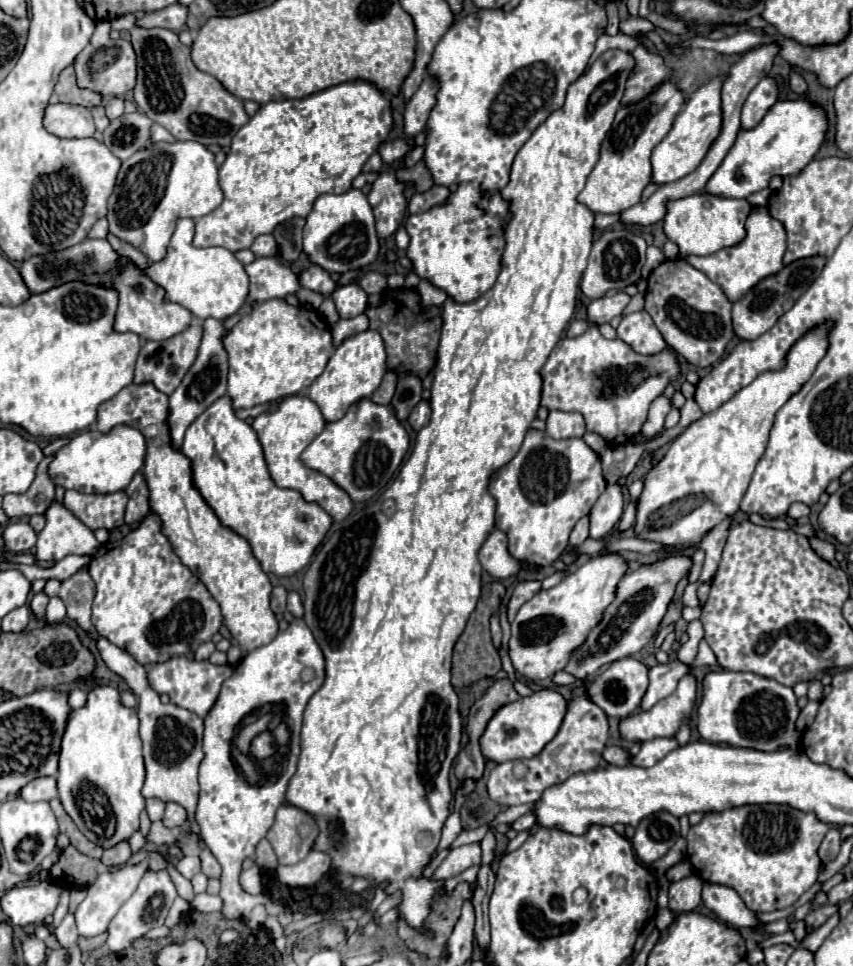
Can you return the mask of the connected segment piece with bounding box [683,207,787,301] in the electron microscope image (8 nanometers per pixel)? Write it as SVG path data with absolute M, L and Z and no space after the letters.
M753 207L747 221L745 221L745 231L747 235L731 247L721 249L719 253L707 255L707 257L697 257L697 255L687 255L683 257L687 263L691 263L695 269L707 273L711 281L721 285L721 289L731 297L731 301L737 301L743 297L753 285L757 285L763 277L769 277L771 273L777 273L783 267L783 253L785 253L785 229L781 221L773 219L767 207Z

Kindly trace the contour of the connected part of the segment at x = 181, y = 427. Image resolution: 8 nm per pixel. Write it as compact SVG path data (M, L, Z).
M209 317L203 321L203 339L199 345L199 353L187 375L183 377L181 385L175 389L175 393L169 397L169 417L167 417L167 427L169 427L169 437L171 437L171 447L181 449L183 435L187 427L203 413L215 399L223 397L227 393L227 371L229 371L229 359L227 359L227 349L223 345L223 337L229 333L225 323L221 319Z

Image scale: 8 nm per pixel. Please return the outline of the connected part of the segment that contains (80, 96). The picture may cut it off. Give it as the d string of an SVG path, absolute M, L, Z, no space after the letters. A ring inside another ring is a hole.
M67 67L59 77L59 83L55 85L55 93L51 97L51 103L75 103L75 105L83 105L87 109L93 109L93 107L101 105L103 101L97 93L87 93L87 89L79 89L75 85L73 67Z

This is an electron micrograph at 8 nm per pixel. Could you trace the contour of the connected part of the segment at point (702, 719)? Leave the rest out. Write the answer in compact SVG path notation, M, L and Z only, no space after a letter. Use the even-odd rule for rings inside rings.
M717 669L709 671L703 679L703 695L697 707L697 729L699 735L709 743L757 751L775 751L781 745L797 749L801 737L795 729L797 715L797 697L791 687L755 673Z

